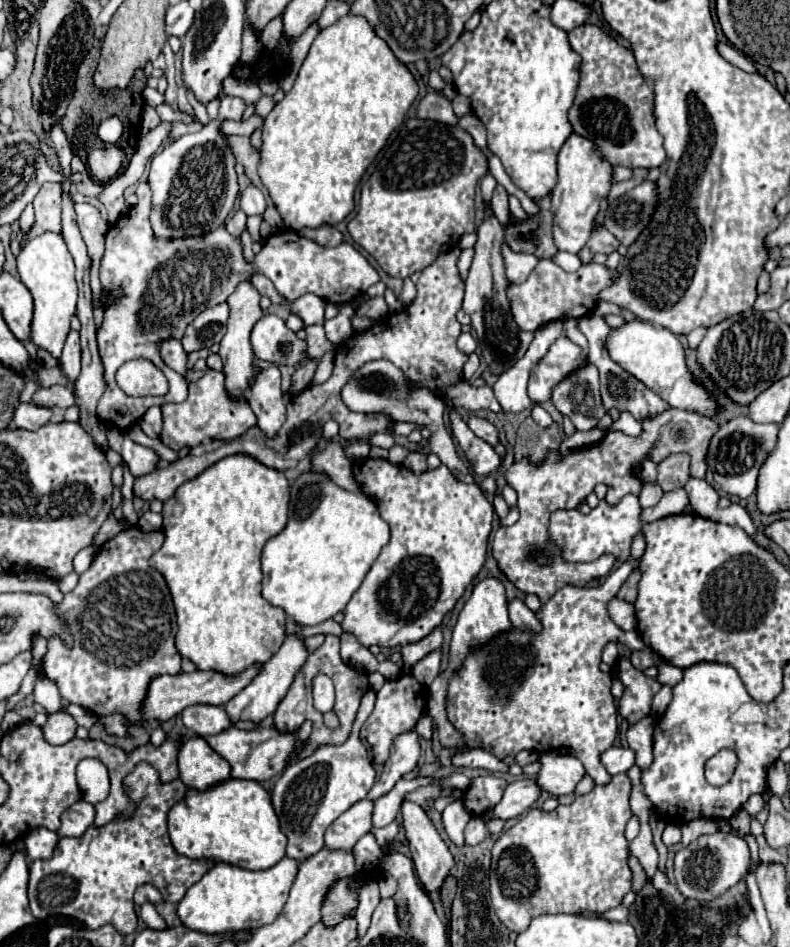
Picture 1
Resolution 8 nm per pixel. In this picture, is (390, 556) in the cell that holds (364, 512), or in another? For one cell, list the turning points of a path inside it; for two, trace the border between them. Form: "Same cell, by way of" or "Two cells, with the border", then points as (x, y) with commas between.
Two cells, with the border (362, 584), (374, 560), (378, 558), (382, 548), (390, 541), (391, 534), (390, 525), (380, 516), (380, 511), (375, 501), (360, 492)

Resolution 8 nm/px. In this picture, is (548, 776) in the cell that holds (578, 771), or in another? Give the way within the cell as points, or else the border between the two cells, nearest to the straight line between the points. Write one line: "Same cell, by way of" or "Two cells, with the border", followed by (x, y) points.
Same cell, by way of (558, 770)

